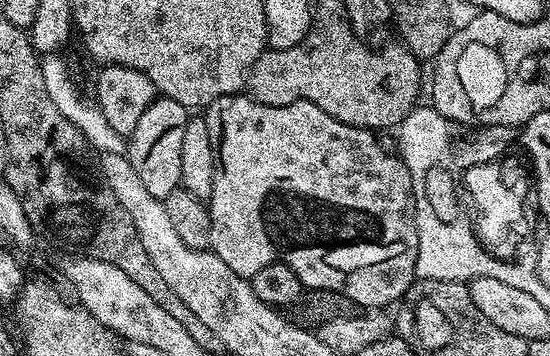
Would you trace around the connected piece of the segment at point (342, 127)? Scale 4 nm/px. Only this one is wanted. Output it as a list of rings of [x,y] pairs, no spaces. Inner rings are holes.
[[[245,93],[219,97],[214,103],[209,104],[203,118],[207,121],[207,129],[211,133],[211,145],[217,152],[215,185],[207,201],[211,217],[209,245],[219,257],[219,261],[225,262],[227,269],[252,280],[253,275],[259,273],[259,269],[263,269],[263,265],[285,263],[291,269],[295,269],[295,277],[299,277],[302,288],[343,293],[343,297],[347,297],[361,309],[385,309],[388,308],[388,303],[396,304],[400,300],[405,290],[415,282],[416,276],[417,231],[411,174],[408,173],[402,159],[393,153],[388,155],[377,144],[378,136],[374,132],[368,127],[347,125],[331,117],[331,113],[323,113],[319,105],[311,105],[307,101],[295,101],[291,105],[272,107],[256,103]]]

